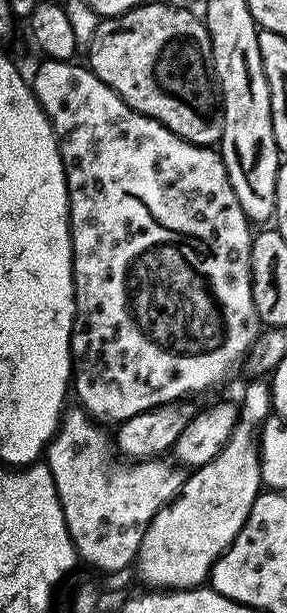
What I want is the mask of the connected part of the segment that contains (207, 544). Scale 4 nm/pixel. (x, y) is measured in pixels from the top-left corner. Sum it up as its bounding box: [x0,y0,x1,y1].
[136,378,271,590]

